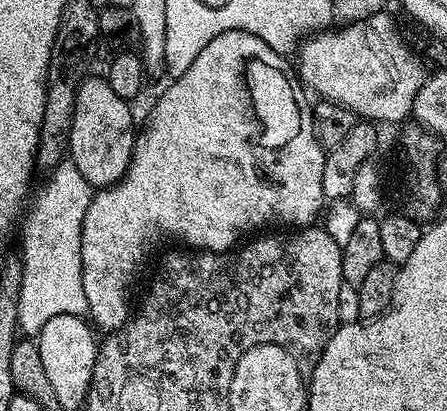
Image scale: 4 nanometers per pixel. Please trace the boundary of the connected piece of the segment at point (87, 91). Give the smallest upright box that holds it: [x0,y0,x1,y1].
[67,75,138,189]

